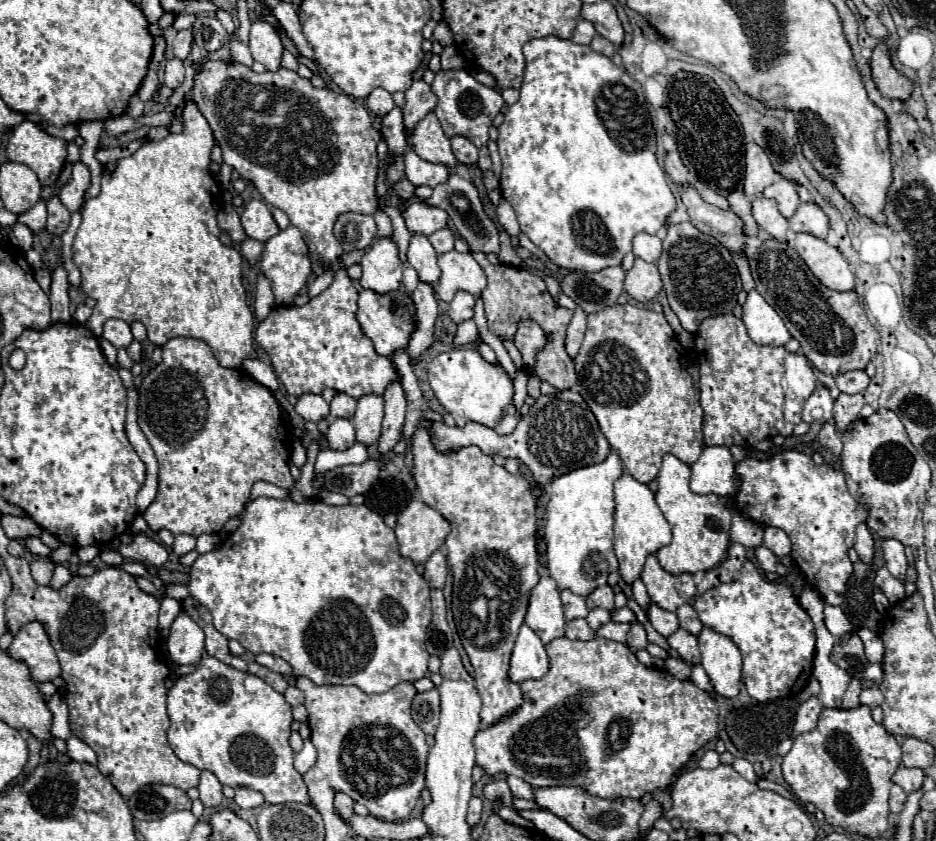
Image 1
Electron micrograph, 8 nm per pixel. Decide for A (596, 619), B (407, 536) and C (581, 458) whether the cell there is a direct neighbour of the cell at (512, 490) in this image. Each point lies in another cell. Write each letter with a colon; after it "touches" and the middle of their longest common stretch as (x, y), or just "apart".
A: apart
B: touches (441, 514)
C: touches (455, 449)

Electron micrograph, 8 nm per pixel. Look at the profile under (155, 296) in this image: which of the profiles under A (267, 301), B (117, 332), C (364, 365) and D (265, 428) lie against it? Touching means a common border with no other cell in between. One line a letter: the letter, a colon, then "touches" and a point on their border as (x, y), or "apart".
A: touches (253, 313)
B: touches (112, 318)
C: touches (254, 336)
D: touches (207, 346)

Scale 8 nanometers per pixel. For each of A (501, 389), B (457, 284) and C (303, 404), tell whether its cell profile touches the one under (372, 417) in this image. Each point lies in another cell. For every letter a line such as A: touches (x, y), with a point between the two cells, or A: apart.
A: apart
B: apart
C: apart

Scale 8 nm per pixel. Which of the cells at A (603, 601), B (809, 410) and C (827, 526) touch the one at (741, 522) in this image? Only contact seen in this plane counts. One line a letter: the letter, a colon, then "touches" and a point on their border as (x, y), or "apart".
A: apart
B: apart
C: touches (749, 518)

